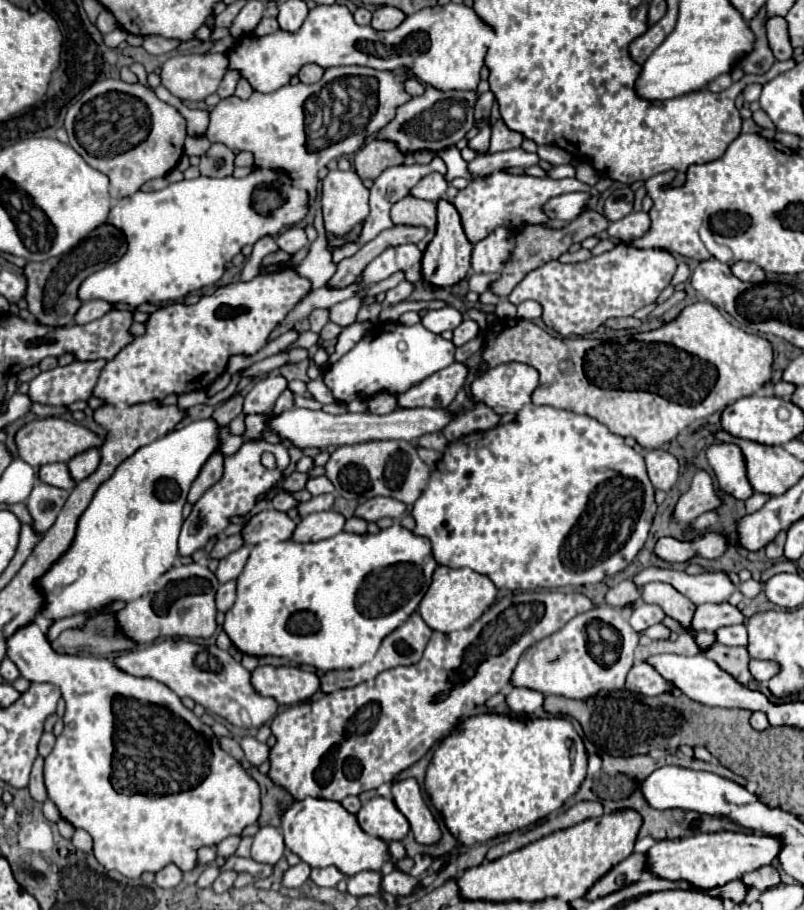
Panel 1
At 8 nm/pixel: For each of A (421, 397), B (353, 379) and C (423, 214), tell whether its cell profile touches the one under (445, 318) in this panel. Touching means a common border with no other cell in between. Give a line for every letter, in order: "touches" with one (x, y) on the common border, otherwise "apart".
A: apart
B: touches (429, 329)
C: apart

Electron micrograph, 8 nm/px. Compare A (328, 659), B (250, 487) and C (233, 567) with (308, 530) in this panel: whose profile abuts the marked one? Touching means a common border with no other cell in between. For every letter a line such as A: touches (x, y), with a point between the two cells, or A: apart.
A: touches (318, 540)
B: apart
C: apart

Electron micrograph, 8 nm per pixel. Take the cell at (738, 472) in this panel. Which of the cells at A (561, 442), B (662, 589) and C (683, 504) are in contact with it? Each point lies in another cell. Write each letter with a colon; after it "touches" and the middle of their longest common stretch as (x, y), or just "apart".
A: apart
B: apart
C: touches (717, 488)

